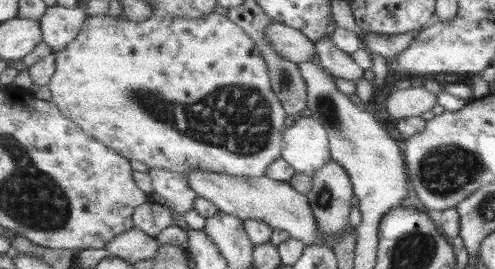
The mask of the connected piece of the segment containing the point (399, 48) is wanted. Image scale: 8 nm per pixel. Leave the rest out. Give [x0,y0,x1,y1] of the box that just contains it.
[362,29,421,61]

